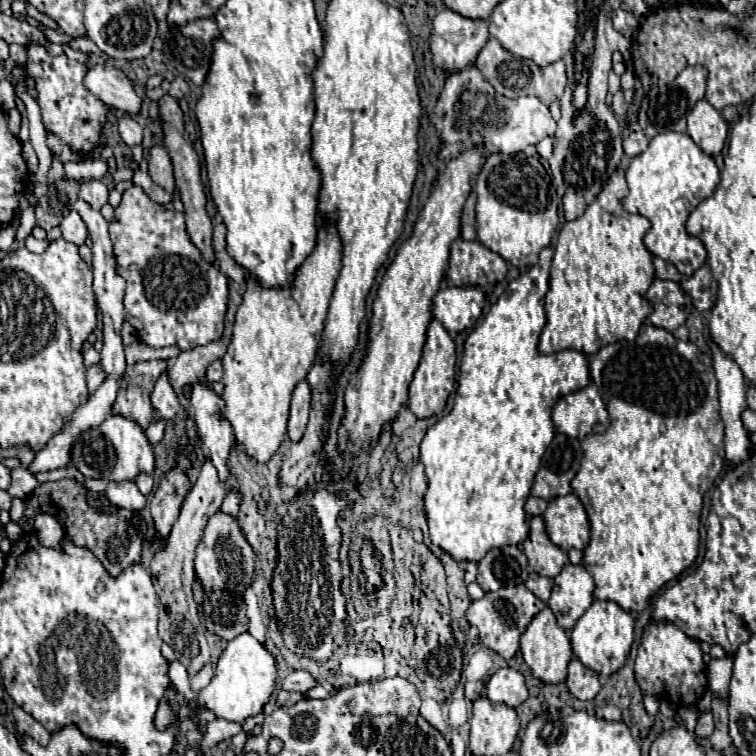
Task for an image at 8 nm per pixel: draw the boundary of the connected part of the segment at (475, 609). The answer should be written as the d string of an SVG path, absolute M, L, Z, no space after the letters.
M507 585L495 593L485 593L483 599L473 601L467 613L467 621L479 629L479 637L489 649L499 653L503 659L511 659L519 649L521 633L543 607L545 603L539 601L525 585Z

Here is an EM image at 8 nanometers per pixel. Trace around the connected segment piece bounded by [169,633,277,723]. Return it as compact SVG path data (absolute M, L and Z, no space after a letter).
M241 633L227 643L223 655L217 661L211 683L201 691L193 691L189 687L188 672L182 663L178 660L169 663L169 679L175 690L185 695L189 707L209 709L217 717L235 723L243 723L245 719L255 717L257 713L263 711L263 705L269 701L271 691L275 687L275 677L277 669L273 655L261 643L257 643L249 633Z

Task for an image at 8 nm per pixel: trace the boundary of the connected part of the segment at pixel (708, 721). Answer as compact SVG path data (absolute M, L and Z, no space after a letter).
M703 711L699 721L697 721L697 727L695 727L695 733L697 737L711 737L713 733L713 713L711 711Z

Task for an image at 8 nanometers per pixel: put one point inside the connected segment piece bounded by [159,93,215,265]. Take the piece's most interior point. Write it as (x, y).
(185, 160)

